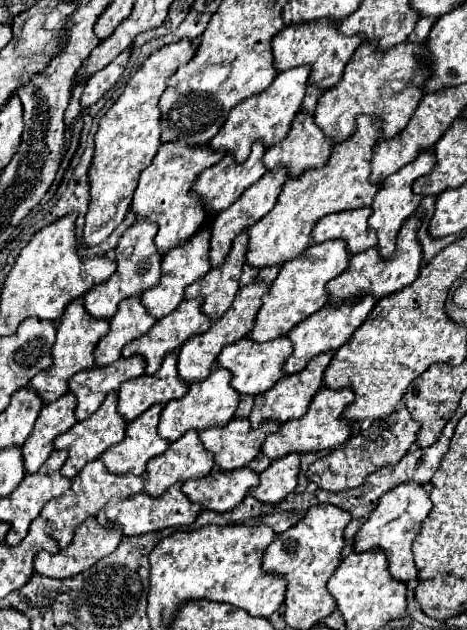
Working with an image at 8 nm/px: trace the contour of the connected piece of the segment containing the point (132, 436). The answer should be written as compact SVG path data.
M163 405L149 407L149 411L139 415L137 421L127 425L125 439L101 455L101 461L109 473L141 475L145 473L149 459L165 453L169 443L157 433L161 409Z

